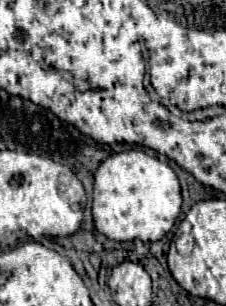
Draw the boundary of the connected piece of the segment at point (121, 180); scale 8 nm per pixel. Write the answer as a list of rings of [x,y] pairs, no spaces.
[[[128,150],[106,158],[94,174],[92,214],[96,230],[116,242],[140,238],[142,242],[160,240],[168,234],[180,214],[182,194],[176,172],[144,150]]]

